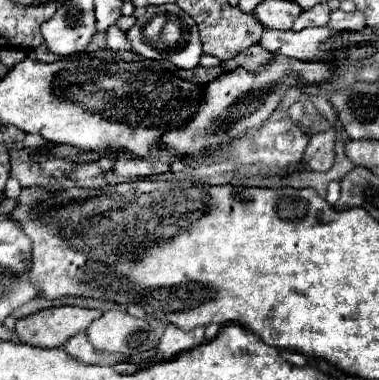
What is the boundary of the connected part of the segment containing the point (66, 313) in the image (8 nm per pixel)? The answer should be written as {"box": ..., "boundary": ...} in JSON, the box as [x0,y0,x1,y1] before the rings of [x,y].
{"box":[16,305,102,347],"boundary":[[[70,305],[50,307],[50,309],[42,309],[42,311],[36,311],[32,315],[26,315],[22,319],[18,319],[16,321],[16,333],[18,333],[18,339],[28,343],[28,345],[62,347],[68,337],[72,337],[72,335],[76,335],[80,331],[86,331],[88,325],[96,317],[102,317],[100,309],[84,309],[84,307],[70,307]]]}

